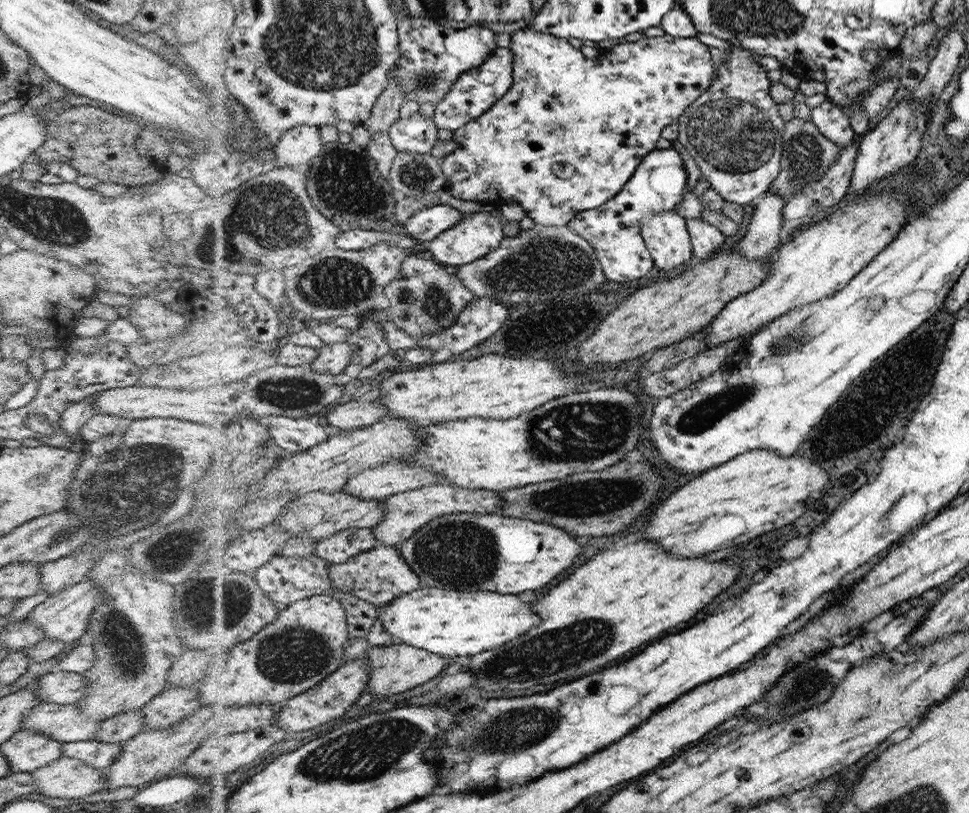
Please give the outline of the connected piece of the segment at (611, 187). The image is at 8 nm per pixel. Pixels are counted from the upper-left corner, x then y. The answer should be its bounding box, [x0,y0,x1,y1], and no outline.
[443,28,716,226]

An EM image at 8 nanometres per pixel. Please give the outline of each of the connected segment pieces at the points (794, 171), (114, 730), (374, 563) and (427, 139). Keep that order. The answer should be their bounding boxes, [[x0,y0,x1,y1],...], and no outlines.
[[770,118,840,201],[96,710,144,744],[330,544,423,607],[390,112,440,152]]

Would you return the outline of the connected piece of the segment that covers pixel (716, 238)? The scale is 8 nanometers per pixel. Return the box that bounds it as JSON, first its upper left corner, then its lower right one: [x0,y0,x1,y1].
[688,219,726,259]

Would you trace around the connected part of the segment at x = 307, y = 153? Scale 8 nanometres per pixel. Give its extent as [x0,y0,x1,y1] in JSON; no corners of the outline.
[274,124,325,168]

